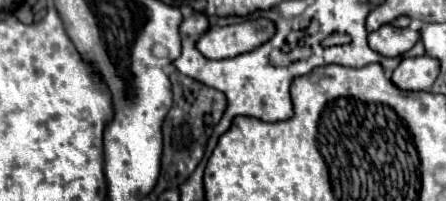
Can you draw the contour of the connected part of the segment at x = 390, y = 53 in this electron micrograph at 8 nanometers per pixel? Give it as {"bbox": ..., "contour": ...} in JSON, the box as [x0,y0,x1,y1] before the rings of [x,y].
{"bbox":[369,23,419,57],"contour":[[[389,23],[369,33],[369,47],[385,57],[399,57],[405,51],[409,51],[417,41],[419,41],[419,31],[413,31],[409,27],[399,29]]]}

